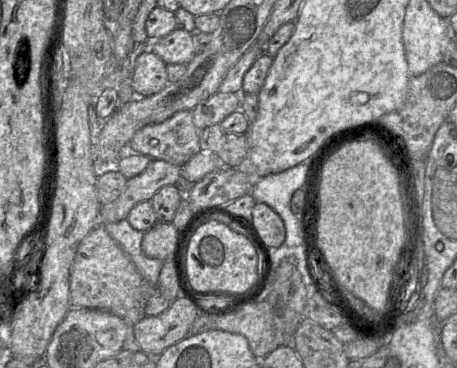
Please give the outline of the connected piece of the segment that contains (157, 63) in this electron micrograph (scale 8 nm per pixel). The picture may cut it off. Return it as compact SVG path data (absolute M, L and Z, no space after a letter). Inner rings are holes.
M143 52L136 60L132 88L136 96L151 96L168 85L167 64L153 52Z

